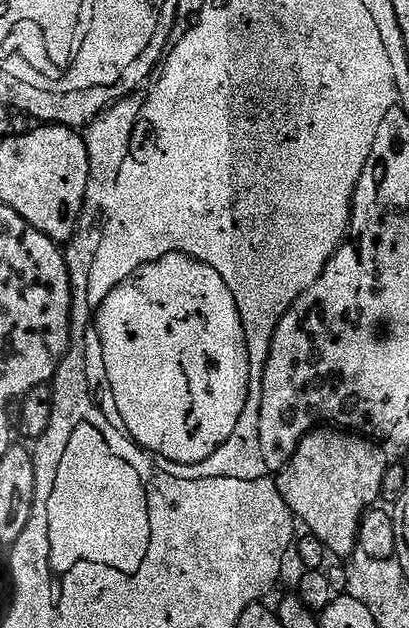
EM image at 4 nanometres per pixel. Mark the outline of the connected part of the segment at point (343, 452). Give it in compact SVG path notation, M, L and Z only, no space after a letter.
M314 428L302 439L289 462L276 475L275 481L283 500L291 508L294 519L305 525L308 533L318 538L330 555L338 554L345 560L358 549L357 533L361 517L381 498L383 476L391 465L391 458L384 449L376 446L374 439L357 432L346 432L341 428Z

